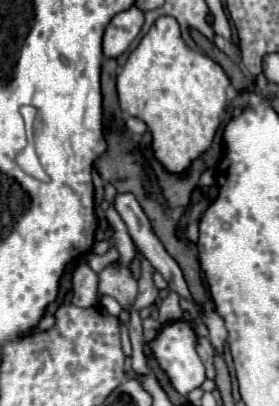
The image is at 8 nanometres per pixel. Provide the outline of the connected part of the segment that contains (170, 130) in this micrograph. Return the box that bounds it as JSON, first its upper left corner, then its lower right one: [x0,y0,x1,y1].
[117,16,229,172]

